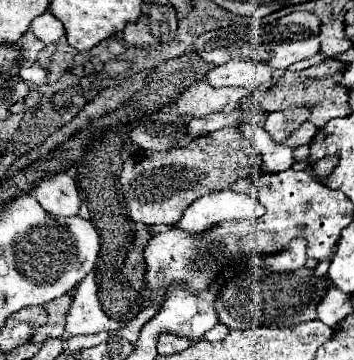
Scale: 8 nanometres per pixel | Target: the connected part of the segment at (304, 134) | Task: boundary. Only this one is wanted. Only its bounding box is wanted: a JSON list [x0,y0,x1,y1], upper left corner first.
[286,123,316,147]

